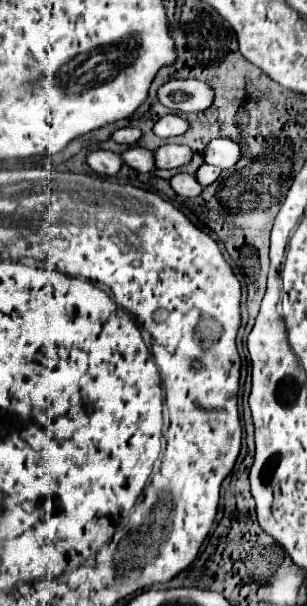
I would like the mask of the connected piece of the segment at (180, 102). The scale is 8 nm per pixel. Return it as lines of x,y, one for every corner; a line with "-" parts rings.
169,80
159,86
157,98
169,110
193,114
211,106
213,92
205,82
199,80

